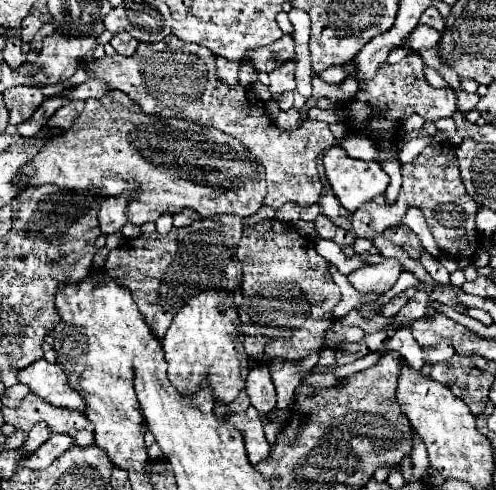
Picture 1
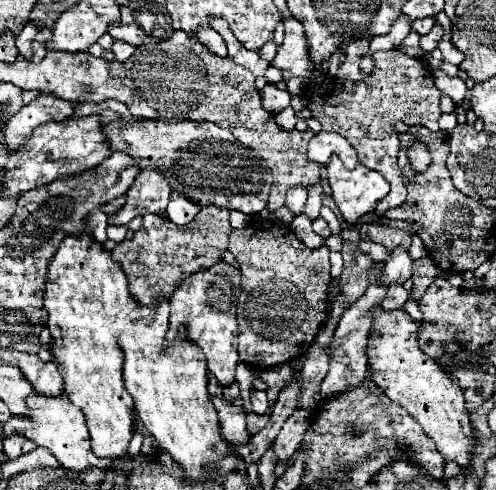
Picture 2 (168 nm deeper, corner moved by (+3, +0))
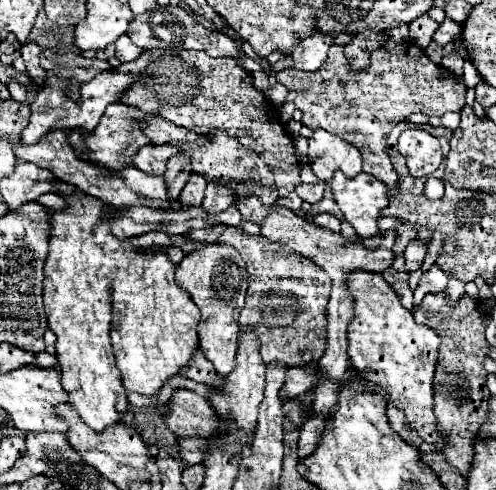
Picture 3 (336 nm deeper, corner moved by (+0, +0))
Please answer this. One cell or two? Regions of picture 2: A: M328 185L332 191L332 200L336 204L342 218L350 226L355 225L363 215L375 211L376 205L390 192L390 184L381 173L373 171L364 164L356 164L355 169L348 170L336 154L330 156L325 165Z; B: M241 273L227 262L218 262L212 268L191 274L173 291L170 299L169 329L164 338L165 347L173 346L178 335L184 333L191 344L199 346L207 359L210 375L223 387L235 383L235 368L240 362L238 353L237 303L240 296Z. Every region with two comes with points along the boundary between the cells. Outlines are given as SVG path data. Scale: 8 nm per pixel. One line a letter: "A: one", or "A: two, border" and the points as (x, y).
A: one
B: one

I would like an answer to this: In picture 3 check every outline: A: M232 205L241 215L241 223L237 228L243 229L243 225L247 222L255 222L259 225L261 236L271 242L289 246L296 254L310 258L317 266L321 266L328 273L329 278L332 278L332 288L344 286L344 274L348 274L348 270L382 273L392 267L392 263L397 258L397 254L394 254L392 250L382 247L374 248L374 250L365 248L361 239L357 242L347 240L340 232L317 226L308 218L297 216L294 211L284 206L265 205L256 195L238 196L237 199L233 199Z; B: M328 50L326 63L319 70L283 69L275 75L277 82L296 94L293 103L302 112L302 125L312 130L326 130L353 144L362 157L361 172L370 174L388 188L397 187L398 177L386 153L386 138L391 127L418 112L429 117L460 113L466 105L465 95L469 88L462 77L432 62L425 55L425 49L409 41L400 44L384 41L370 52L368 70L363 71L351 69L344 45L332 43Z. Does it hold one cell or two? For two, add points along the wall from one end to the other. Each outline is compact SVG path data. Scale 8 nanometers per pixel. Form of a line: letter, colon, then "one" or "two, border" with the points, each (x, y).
A: one
B: one

